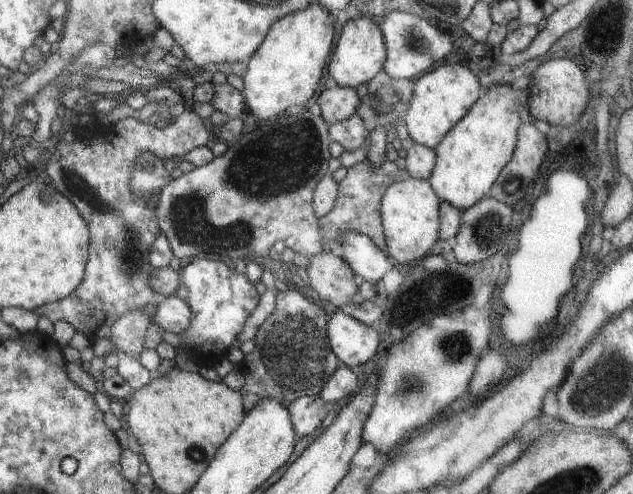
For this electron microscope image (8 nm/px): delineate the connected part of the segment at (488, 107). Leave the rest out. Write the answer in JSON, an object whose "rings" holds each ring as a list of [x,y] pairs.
{"rings":[[[491,84],[484,89],[466,116],[433,148],[436,164],[428,182],[441,200],[440,241],[452,241],[460,228],[462,212],[488,195],[488,190],[516,150],[518,128],[523,123],[518,108],[528,108],[528,90],[513,87],[510,84]]]}

